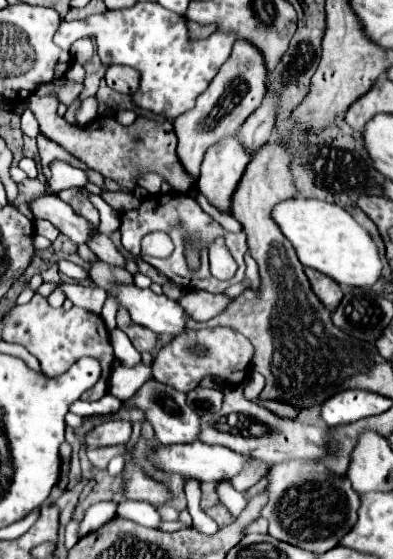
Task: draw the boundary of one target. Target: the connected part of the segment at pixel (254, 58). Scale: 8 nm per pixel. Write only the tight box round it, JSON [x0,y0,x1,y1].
[174,39,268,179]

